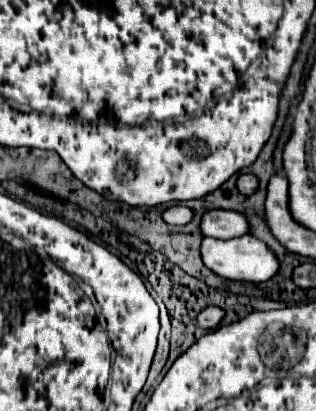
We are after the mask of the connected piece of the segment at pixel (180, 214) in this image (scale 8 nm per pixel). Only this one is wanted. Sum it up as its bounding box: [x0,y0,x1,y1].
[163,204,193,226]

